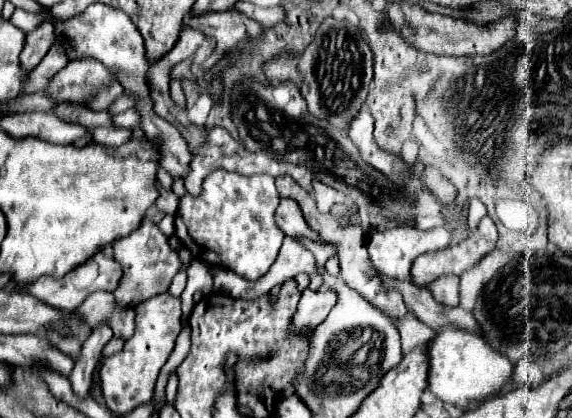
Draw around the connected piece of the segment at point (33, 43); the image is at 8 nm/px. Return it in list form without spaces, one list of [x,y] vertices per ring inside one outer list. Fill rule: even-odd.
[[[45,21],[35,31],[27,33],[25,49],[19,55],[21,67],[25,67],[25,71],[35,69],[39,65],[39,61],[45,57],[45,53],[49,51],[49,47],[55,43],[55,33],[53,31],[55,31],[53,25],[49,21]]]

